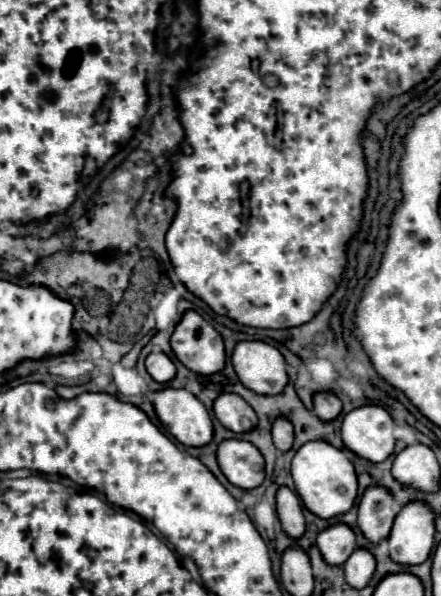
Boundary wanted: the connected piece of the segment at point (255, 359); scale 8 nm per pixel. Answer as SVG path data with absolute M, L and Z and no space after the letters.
M260 340L238 342L232 354L232 366L240 382L258 394L278 394L288 382L284 356Z

